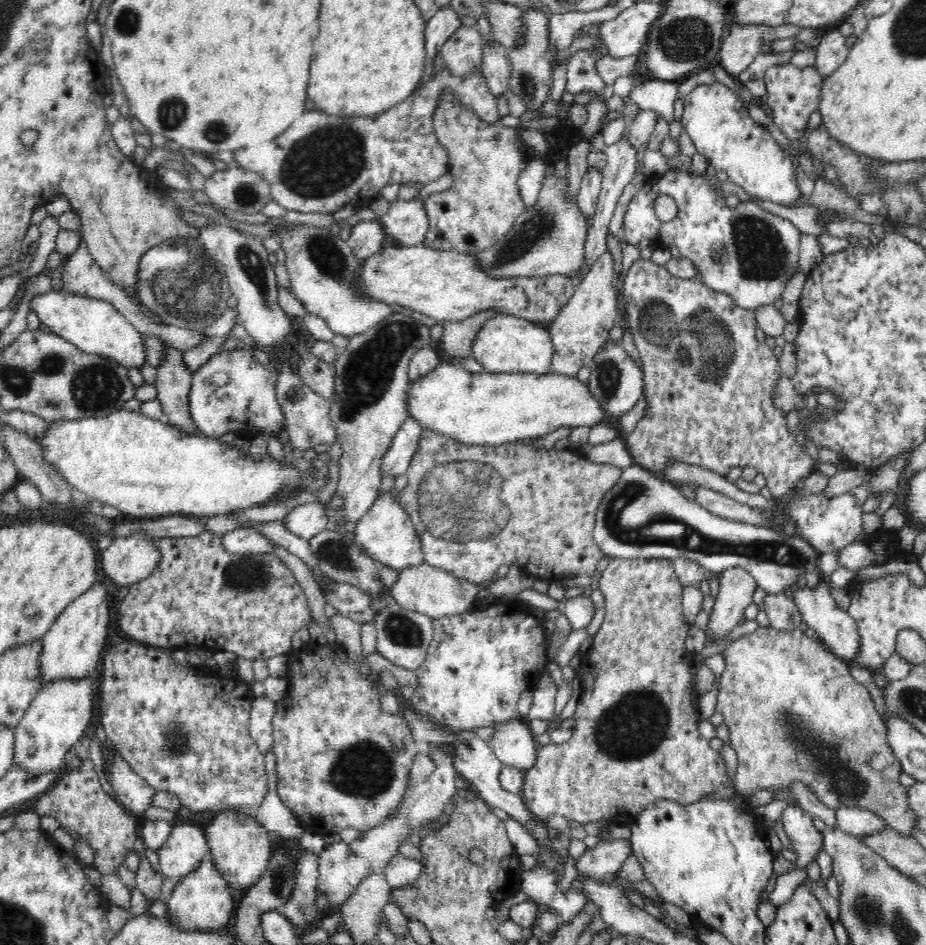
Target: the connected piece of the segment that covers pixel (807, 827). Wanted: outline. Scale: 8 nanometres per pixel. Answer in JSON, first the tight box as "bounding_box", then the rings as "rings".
{"bounding_box":[781,805,823,869],"rings":[[[788,805],[781,816],[783,828],[788,835],[788,839],[794,847],[798,866],[802,869],[818,857],[823,848],[823,838],[821,832],[812,824],[811,817],[802,807]]]}

